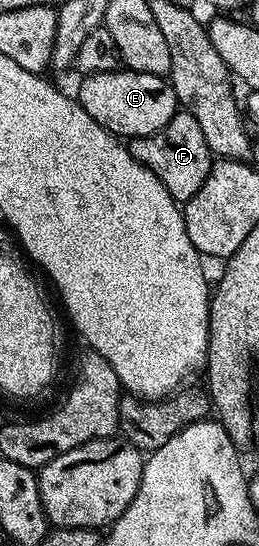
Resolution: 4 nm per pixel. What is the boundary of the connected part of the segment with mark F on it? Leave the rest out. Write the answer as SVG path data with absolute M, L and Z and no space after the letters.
M184 111L177 112L171 123L167 123L167 127L163 127L155 135L134 137L128 142L128 146L131 155L150 169L155 179L159 179L159 183L167 187L169 194L178 203L190 201L195 191L203 187L203 179L207 179L215 160L215 155L207 147L207 139L203 139L199 119Z

